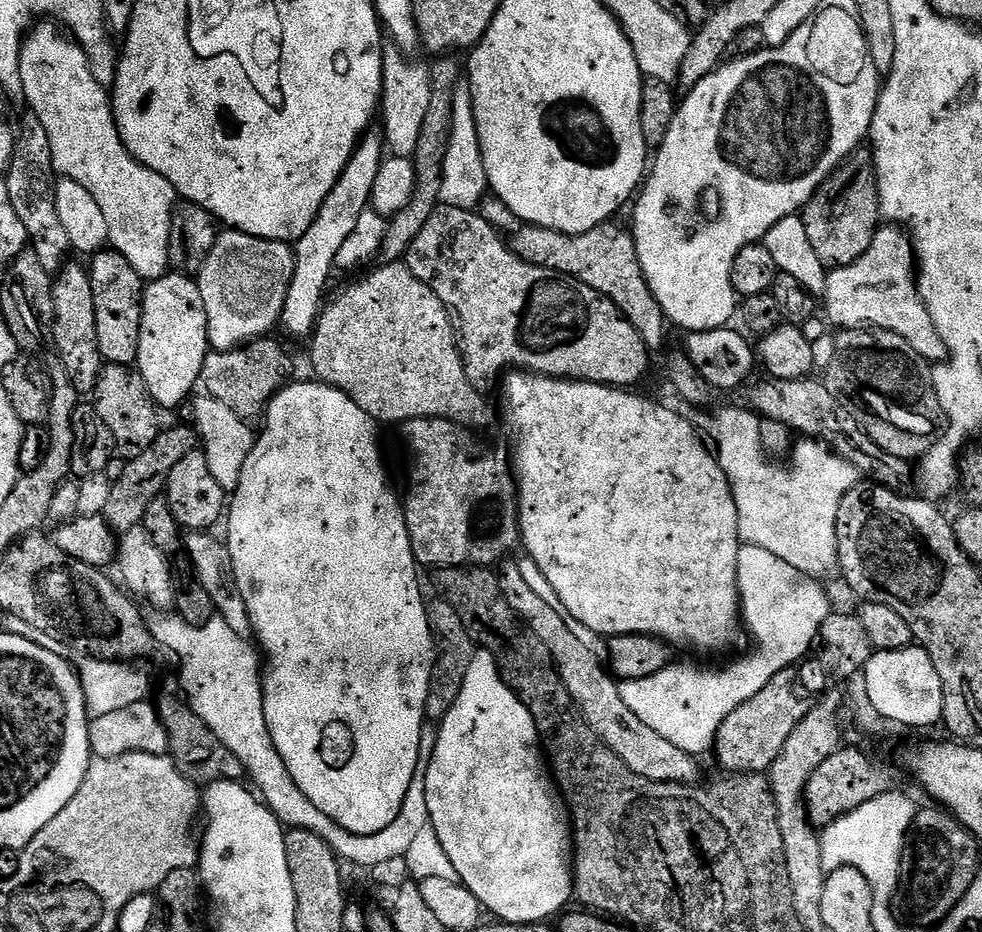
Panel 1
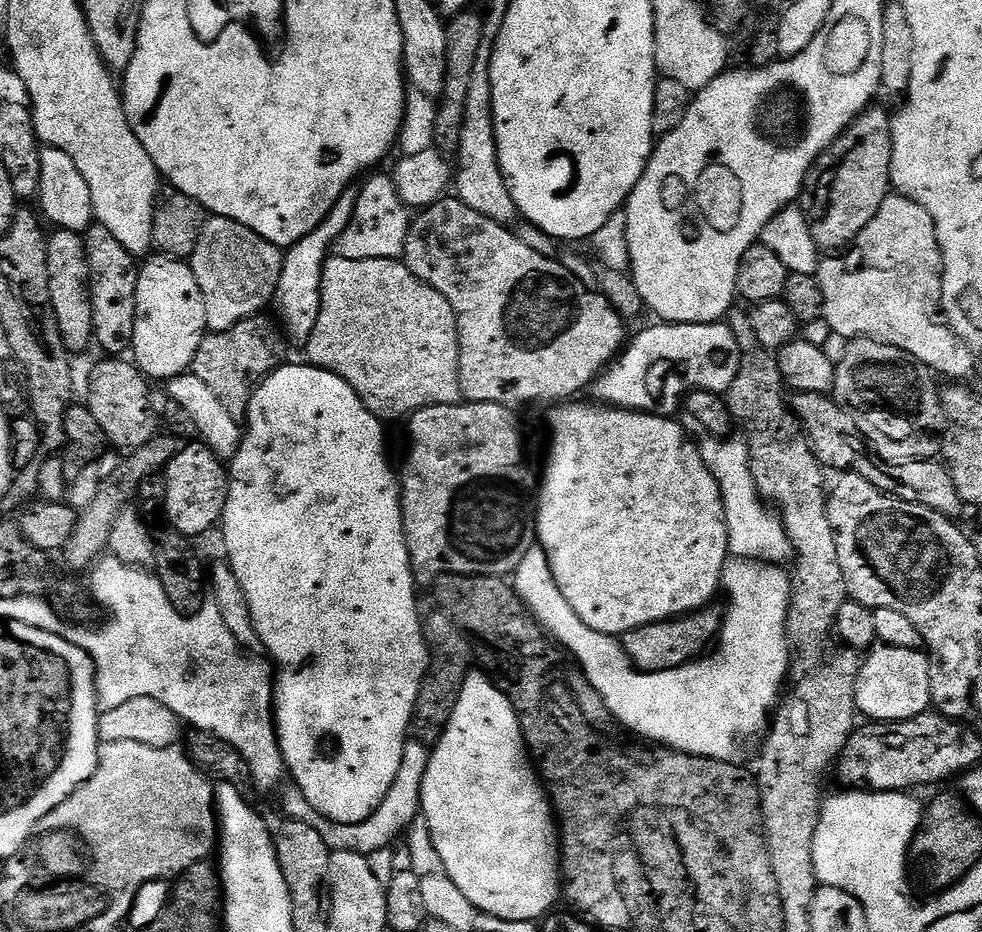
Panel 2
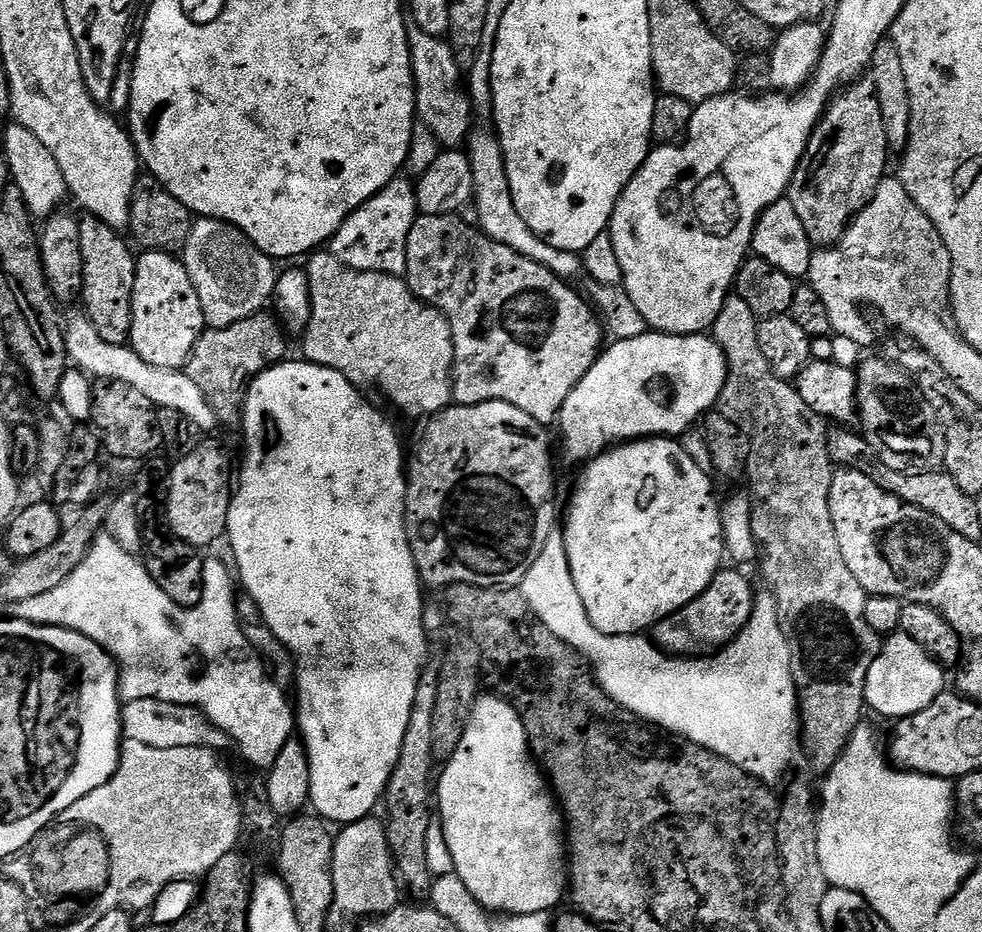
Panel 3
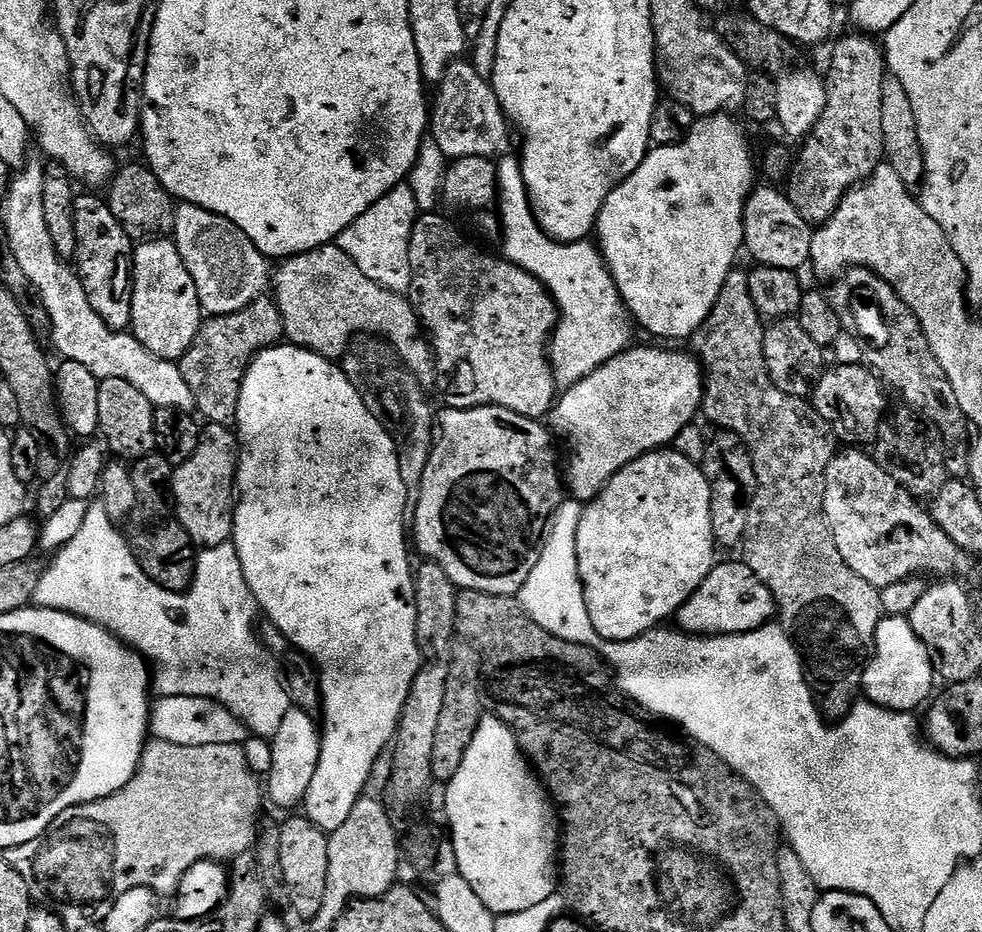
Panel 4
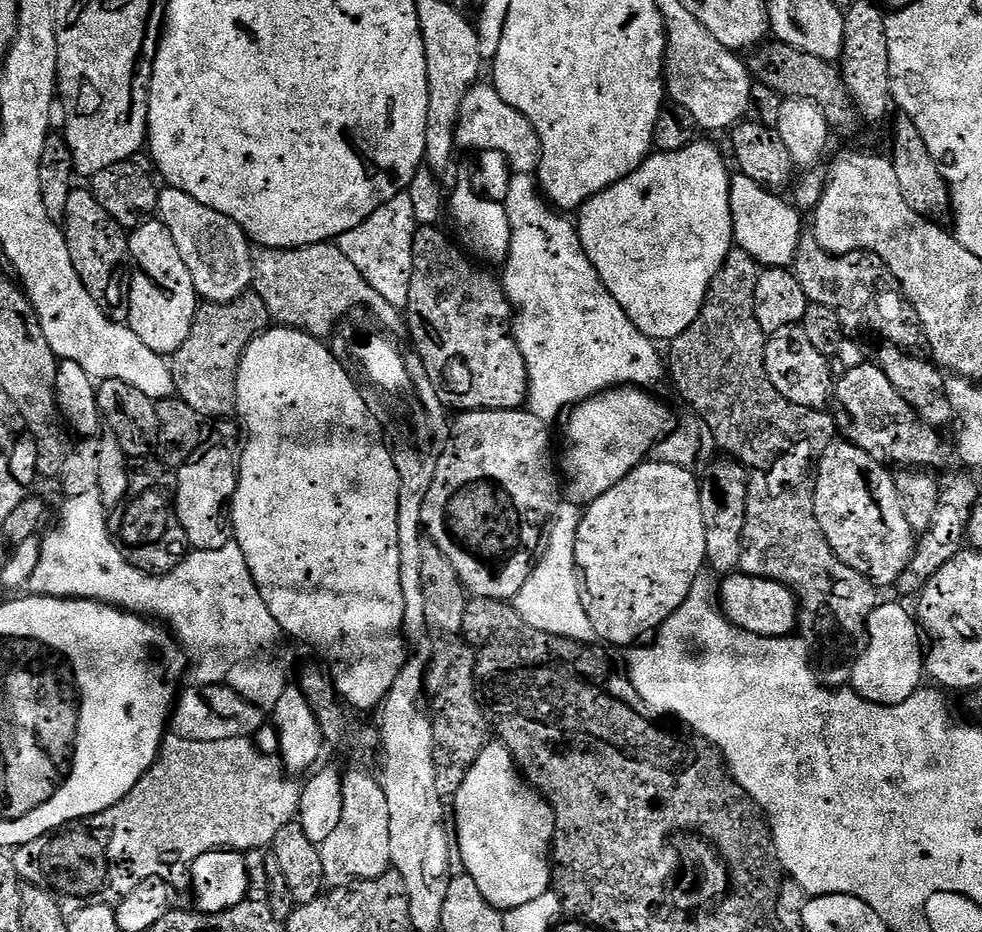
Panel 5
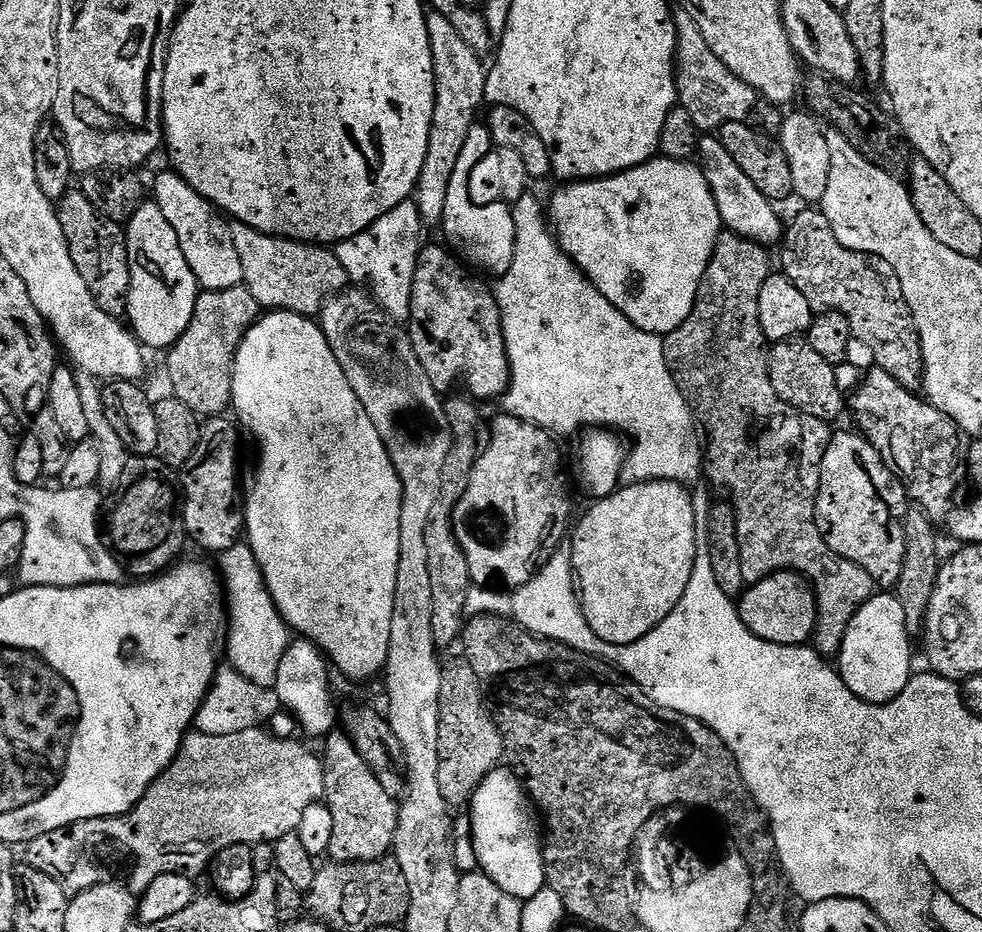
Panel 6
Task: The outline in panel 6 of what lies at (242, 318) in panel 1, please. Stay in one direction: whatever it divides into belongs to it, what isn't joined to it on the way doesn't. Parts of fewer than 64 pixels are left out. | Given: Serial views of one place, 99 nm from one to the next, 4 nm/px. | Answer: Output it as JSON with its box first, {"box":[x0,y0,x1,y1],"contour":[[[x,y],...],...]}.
{"box":[154,170,243,291],"contour":[[[167,170],[156,180],[154,202],[162,210],[166,222],[174,226],[178,234],[178,246],[194,270],[196,283],[203,291],[229,290],[243,285],[242,262],[238,259],[238,250],[234,250],[234,238],[229,221],[202,194],[195,192],[175,170]]]}

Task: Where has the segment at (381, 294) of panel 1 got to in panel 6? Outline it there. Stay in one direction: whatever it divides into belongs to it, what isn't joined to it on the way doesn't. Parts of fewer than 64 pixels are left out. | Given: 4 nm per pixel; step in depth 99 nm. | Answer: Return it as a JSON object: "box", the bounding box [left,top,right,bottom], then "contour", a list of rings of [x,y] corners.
{"box":[231,222,350,318],"contour":[[[239,222],[231,225],[234,250],[242,262],[243,285],[259,302],[261,309],[293,312],[309,318],[319,317],[320,309],[335,297],[350,281],[342,262],[338,262],[331,247],[305,244],[303,240],[286,240],[282,236],[267,236]]]}

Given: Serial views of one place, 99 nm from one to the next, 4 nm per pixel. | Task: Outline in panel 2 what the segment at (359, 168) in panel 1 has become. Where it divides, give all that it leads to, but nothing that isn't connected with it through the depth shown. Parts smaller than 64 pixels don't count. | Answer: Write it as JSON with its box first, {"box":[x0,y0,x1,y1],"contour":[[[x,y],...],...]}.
{"box":[274,191,356,346],"contour":[[[355,191],[344,192],[342,198],[338,198],[334,210],[330,210],[327,218],[309,236],[302,238],[283,253],[284,265],[276,287],[274,309],[276,308],[277,314],[280,315],[278,324],[289,345],[306,346],[310,342],[310,334],[318,322],[320,313],[320,287],[322,286],[324,261],[329,259],[336,241],[340,239],[346,226],[350,226],[352,215],[356,209],[356,198]]]}

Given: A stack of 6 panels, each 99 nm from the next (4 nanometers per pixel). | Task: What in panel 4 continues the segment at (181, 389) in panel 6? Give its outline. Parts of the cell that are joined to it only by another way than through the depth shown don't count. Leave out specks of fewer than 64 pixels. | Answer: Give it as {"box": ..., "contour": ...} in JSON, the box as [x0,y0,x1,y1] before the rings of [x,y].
{"box":[178,294,284,425],"contour":[[[268,294],[258,297],[234,314],[205,319],[196,340],[178,361],[182,378],[186,378],[186,386],[190,386],[196,399],[195,411],[205,421],[231,425],[236,419],[238,398],[248,367],[257,354],[266,348],[276,347],[284,339],[282,314],[275,299]]]}

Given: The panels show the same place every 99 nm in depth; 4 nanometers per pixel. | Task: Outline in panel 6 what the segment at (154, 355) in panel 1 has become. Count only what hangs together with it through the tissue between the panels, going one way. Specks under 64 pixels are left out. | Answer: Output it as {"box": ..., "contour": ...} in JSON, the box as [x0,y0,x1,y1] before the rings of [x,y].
{"box":[126,202,202,349],"contour":[[[155,202],[141,204],[132,215],[126,225],[126,239],[130,266],[126,320],[130,331],[145,349],[171,349],[190,326],[196,297],[202,289],[196,283],[194,270],[190,270],[190,262],[186,262],[186,254],[182,254],[182,246],[178,246],[174,226],[166,222]]]}

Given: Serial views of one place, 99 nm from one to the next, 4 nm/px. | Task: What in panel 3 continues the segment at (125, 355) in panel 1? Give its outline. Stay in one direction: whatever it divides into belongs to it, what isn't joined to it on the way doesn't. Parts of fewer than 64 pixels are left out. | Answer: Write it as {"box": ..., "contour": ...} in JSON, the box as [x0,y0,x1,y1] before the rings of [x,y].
{"box":[80,215,137,345],"contour":[[[85,215],[80,220],[80,245],[84,263],[82,301],[84,300],[85,306],[88,307],[86,315],[103,340],[111,344],[127,345],[132,334],[132,291],[136,277],[137,257],[132,256],[131,250],[128,249],[129,241],[127,239],[124,241],[120,236],[123,235],[117,229],[106,226],[106,222],[102,222],[97,216]]]}

